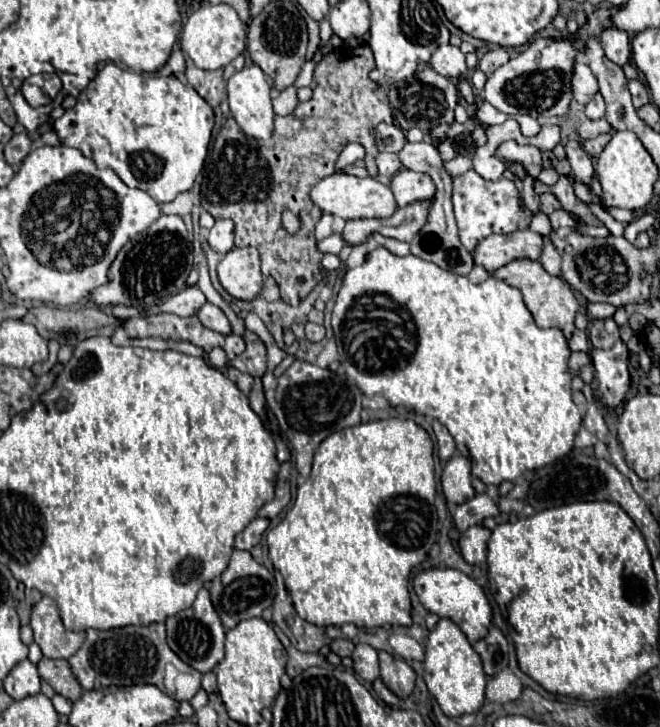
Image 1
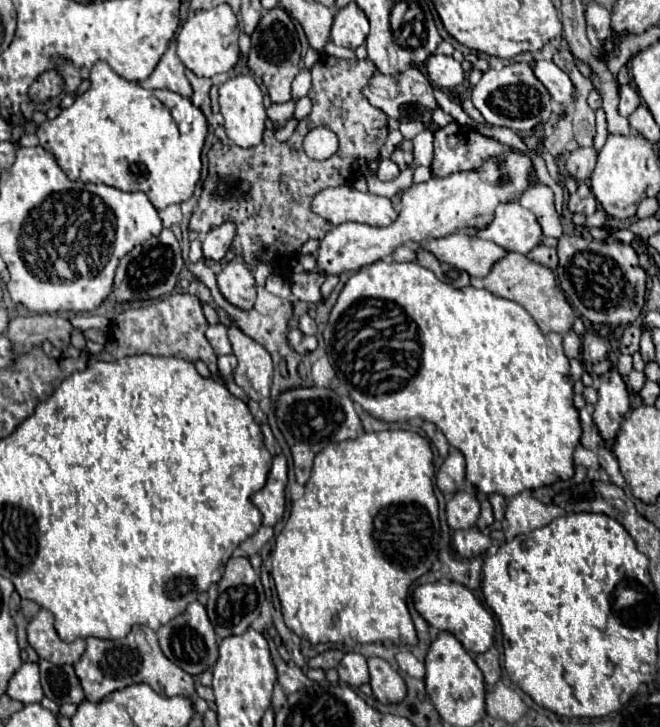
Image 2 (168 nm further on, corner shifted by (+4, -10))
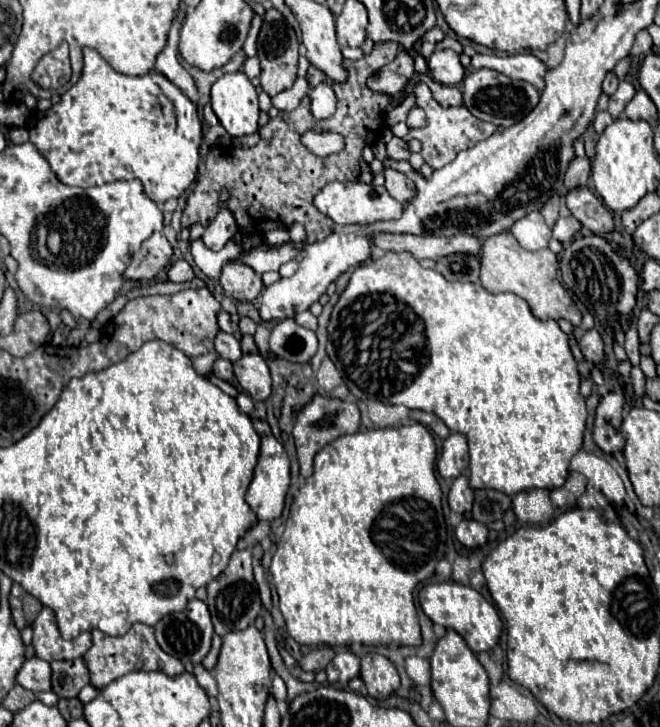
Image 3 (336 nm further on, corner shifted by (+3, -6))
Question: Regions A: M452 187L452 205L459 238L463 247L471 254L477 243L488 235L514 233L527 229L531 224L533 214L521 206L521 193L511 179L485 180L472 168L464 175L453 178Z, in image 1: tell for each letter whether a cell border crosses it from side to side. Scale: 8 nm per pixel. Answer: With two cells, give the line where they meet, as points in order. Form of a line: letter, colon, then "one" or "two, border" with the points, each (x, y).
A: one

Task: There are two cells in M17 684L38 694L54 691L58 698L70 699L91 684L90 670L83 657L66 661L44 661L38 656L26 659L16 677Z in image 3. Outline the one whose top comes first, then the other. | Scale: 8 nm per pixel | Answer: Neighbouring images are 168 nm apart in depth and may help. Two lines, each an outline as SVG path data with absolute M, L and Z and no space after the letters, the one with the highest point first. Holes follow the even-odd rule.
M32 656L26 659L16 677L17 684L25 689L38 694L38 692L51 691L52 689L52 668L49 661Z
M83 657L66 661L50 662L52 668L52 691L58 698L70 699L80 694L85 685L91 684L90 670Z

